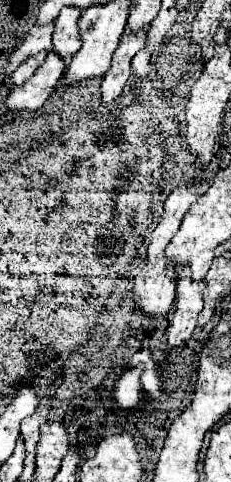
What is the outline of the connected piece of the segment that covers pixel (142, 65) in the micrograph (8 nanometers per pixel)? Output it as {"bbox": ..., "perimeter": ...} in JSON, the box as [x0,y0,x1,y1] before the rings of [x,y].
{"bbox":[131,49,151,79],"perimeter":[[[145,49],[139,51],[131,63],[133,63],[133,75],[137,79],[145,79],[151,73],[151,55],[147,55]]]}

